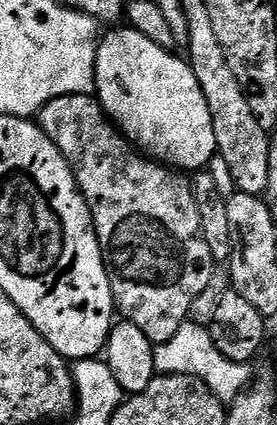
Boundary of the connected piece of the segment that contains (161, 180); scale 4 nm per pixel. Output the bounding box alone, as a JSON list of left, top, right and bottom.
[38,95,218,346]

